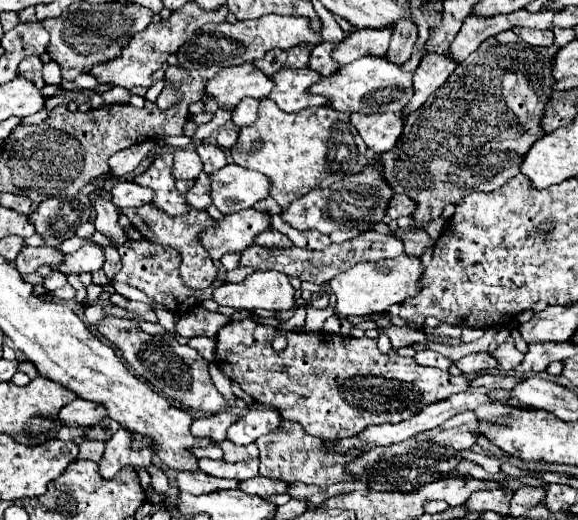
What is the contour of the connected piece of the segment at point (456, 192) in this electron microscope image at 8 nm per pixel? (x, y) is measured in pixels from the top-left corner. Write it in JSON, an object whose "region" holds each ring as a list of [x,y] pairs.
{"region":[[[504,31],[504,33],[500,33],[500,35],[494,35],[494,37],[486,39],[468,59],[464,59],[464,61],[458,65],[458,69],[448,77],[446,85],[442,85],[440,89],[436,89],[434,95],[426,101],[426,105],[422,105],[420,109],[412,111],[412,113],[406,117],[406,121],[404,121],[404,131],[402,131],[402,137],[398,139],[398,145],[396,145],[392,151],[382,153],[382,157],[378,157],[378,159],[382,161],[386,179],[390,181],[390,185],[394,185],[394,191],[412,197],[412,199],[416,201],[416,205],[418,205],[418,209],[414,211],[416,223],[414,223],[412,227],[408,227],[408,229],[398,229],[398,231],[396,231],[396,237],[406,245],[406,251],[404,251],[404,253],[406,253],[408,257],[422,257],[422,255],[426,253],[426,249],[432,245],[430,236],[425,233],[424,230],[419,229],[421,229],[420,227],[424,225],[424,223],[428,223],[428,221],[440,217],[440,215],[442,215],[442,209],[444,209],[446,205],[450,205],[450,203],[452,203],[452,205],[462,203],[462,199],[464,199],[466,195],[470,195],[472,191],[494,191],[494,189],[502,187],[508,179],[512,179],[512,177],[516,177],[516,175],[520,173],[522,159],[526,157],[526,153],[530,151],[530,147],[534,145],[534,141],[546,135],[544,129],[542,129],[542,119],[544,119],[544,109],[546,109],[548,101],[550,101],[552,95],[554,95],[556,79],[552,77],[552,63],[554,63],[552,57],[558,53],[558,49],[560,49],[560,47],[556,47],[556,45],[552,45],[552,47],[532,47],[532,45],[526,45],[526,41],[522,41],[514,31]]]}

